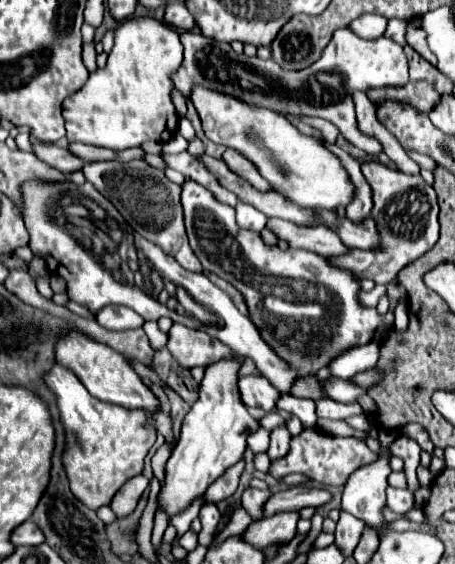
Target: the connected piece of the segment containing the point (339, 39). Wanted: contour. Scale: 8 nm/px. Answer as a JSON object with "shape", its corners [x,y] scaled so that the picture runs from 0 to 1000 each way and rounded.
{"shape":[[[771,51],[736,55],[705,105],[653,129],[618,122],[600,105],[578,108],[569,101],[543,101],[538,94],[516,94],[503,76],[459,69],[437,55],[402,55],[398,76],[407,83],[407,105],[398,122],[380,133],[380,144],[407,176],[415,176],[429,154],[451,154],[521,172],[525,179],[565,190],[600,193],[622,204],[705,207],[727,215],[767,254],[807,271],[833,271],[842,261],[829,246],[815,246],[785,229],[780,186],[771,165],[785,158],[807,161],[811,154],[890,151],[899,144],[895,108],[881,80],[864,76],[851,66],[833,66],[820,73],[793,69]]]}

